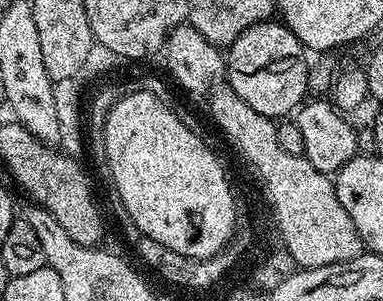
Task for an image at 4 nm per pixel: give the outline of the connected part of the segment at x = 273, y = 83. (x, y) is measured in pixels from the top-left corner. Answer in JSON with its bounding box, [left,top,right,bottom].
[225,18,311,118]

